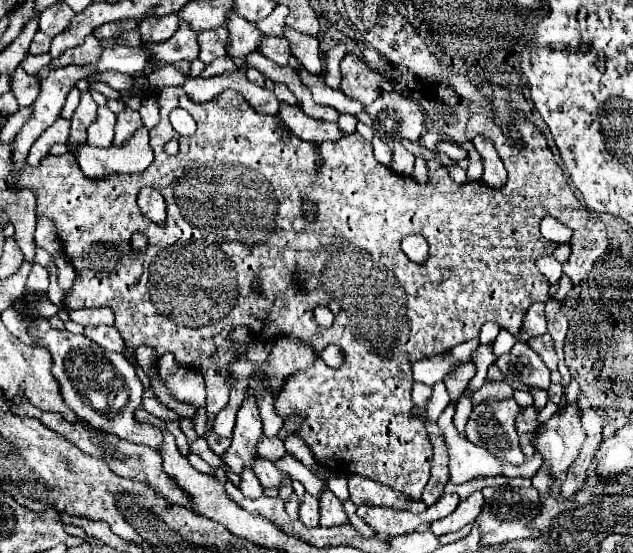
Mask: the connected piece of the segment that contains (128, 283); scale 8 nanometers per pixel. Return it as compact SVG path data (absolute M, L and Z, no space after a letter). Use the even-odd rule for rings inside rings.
M162 87L160 91L154 93L156 99L158 99L158 107L160 107L160 123L150 129L150 143L152 143L152 149L156 153L154 157L154 163L150 165L146 170L134 174L114 174L104 177L104 179L90 179L86 175L82 175L78 163L74 163L74 155L68 151L64 155L46 155L40 163L40 167L34 167L34 169L28 169L20 175L18 179L18 187L28 187L32 185L34 191L38 191L38 215L46 215L50 219L54 219L56 227L58 227L58 237L64 245L64 253L68 257L68 261L74 265L76 269L76 281L74 281L74 287L72 291L68 293L66 301L68 301L68 307L70 309L84 309L84 307L110 307L114 311L114 327L120 331L122 339L124 339L124 347L132 347L132 349L138 349L140 345L148 345L156 351L156 359L164 353L172 353L176 357L178 363L182 365L192 365L192 367L200 367L200 373L204 375L206 379L206 391L208 391L208 401L206 401L206 411L208 411L208 421L212 423L214 421L214 415L228 403L228 377L220 377L220 375L226 375L226 369L220 371L220 361L232 361L234 357L234 347L230 345L230 341L226 339L228 333L238 327L238 325L248 325L252 333L256 333L256 337L260 339L272 339L276 337L278 333L280 335L288 335L288 337L298 337L306 343L310 343L316 351L316 355L320 355L320 351L324 351L324 347L328 345L338 345L344 353L344 363L342 367L338 369L332 369L328 367L322 359L316 361L310 369L306 371L300 371L296 375L290 375L286 379L286 385L284 389L278 393L276 397L276 411L282 419L288 419L292 415L300 415L304 421L302 425L296 429L296 435L306 439L304 443L310 447L310 451L314 453L314 459L324 465L330 473L336 473L336 475L342 475L342 477L350 477L350 475L356 475L360 473L362 477L368 477L372 481L378 481L386 487L392 487L394 491L400 491L404 495L408 495L410 499L418 501L420 495L422 495L422 489L426 487L428 483L428 477L430 477L430 461L432 461L432 445L430 445L430 439L428 439L428 433L426 433L426 427L420 419L416 419L412 415L412 365L418 361L418 359L424 359L424 357L430 357L430 355L436 355L436 353L444 353L446 349L452 349L468 339L478 339L480 335L480 327L486 323L486 321L496 321L500 327L506 327L512 335L518 337L520 333L520 327L522 327L522 319L528 311L528 307L534 303L534 301L548 301L548 281L544 275L540 275L540 271L536 269L536 259L540 255L550 255L554 249L556 249L556 243L552 241L546 241L542 235L540 235L540 219L544 215L554 215L558 221L562 221L564 225L570 225L574 229L574 235L571 238L571 249L572 253L566 263L562 264L563 273L568 275L572 279L574 285L578 285L586 273L590 273L594 261L604 255L606 247L608 247L608 237L606 237L606 225L602 223L602 219L598 215L594 215L584 203L580 203L580 199L574 195L574 191L570 189L570 183L564 175L564 171L558 167L558 163L554 161L554 155L546 143L546 137L540 133L540 129L528 121L524 115L516 113L510 117L510 123L516 127L520 139L510 139L502 133L502 127L492 119L492 115L488 113L472 113L470 119L468 119L468 125L466 125L466 135L470 139L474 139L476 135L488 135L494 146L498 151L502 162L504 163L508 172L508 180L504 187L500 189L492 189L488 187L486 183L462 183L458 185L450 175L448 175L448 167L444 163L430 163L430 179L428 183L416 183L414 179L410 177L404 177L404 175L398 175L390 169L386 169L384 165L380 165L376 159L374 159L374 153L372 153L372 143L364 141L360 133L350 133L346 137L342 137L340 141L336 143L320 143L318 145L318 153L314 149L314 143L312 141L302 141L298 139L296 135L290 135L290 143L284 143L284 137L280 135L278 131L278 123L276 123L276 117L274 115L264 115L264 113L256 113L248 103L246 99L242 99L242 95L238 95L236 91L224 91L220 95L216 95L212 101L206 101L206 103L194 103L190 97L184 91L182 87ZM176 107L184 107L186 111L192 113L198 129L192 137L182 137L178 135L170 121L168 121L168 113ZM170 139L178 139L180 143L180 151L178 155L166 155L164 153L164 145L170 141ZM142 187L154 187L156 191L160 191L160 195L166 199L166 205L168 205L168 219L164 225L156 225L152 221L148 221L144 215L140 215L138 211L138 205L136 205L136 197L140 193ZM306 197L306 199L312 199L312 201L318 201L318 219L314 223L308 223L302 215L300 215L300 199ZM134 233L142 233L146 235L150 241L146 245L146 251L134 251L132 245L130 245L130 237ZM406 235L424 235L428 239L428 245L430 245L430 257L424 265L416 265L414 261L410 261L402 249L400 249L400 239L406 237ZM346 247L356 247L360 251L366 251L366 255L342 255L342 249ZM252 283L260 283L260 293L254 293L250 289ZM316 305L328 305L332 309L332 313L336 315L334 317L334 323L332 327L324 329L316 323L314 319L314 307Z

